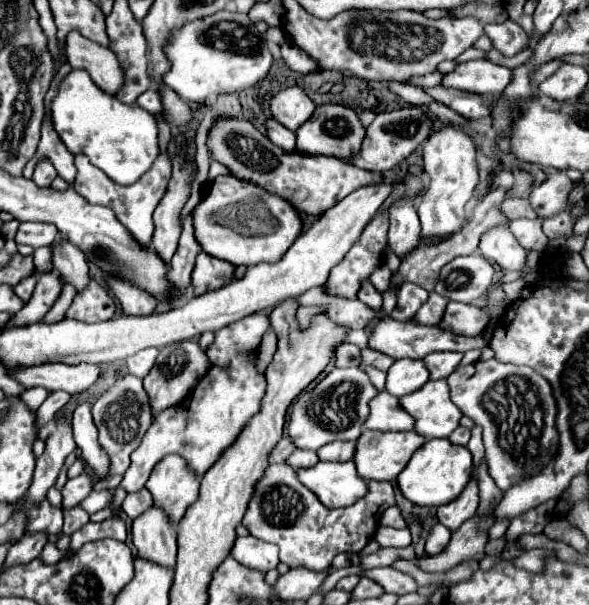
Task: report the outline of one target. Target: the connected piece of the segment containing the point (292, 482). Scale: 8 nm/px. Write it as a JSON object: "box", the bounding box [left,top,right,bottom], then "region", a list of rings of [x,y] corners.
{"box":[242,464,396,572],"region":[[[270,464],[264,478],[258,482],[254,498],[248,504],[242,524],[252,536],[272,542],[280,548],[280,560],[290,568],[312,568],[316,572],[328,570],[334,556],[342,552],[360,552],[374,536],[382,512],[396,504],[394,488],[390,482],[368,482],[368,492],[362,500],[346,508],[328,510],[310,492],[288,464]]]}

